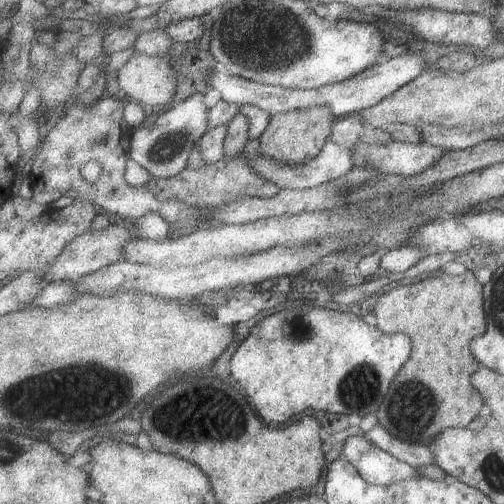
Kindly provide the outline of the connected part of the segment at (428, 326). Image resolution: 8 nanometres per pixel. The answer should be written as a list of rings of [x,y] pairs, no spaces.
[[[466,269],[462,275],[442,273],[433,280],[423,280],[411,286],[397,286],[393,290],[387,290],[379,298],[374,310],[379,318],[377,324],[383,332],[389,334],[405,332],[415,342],[411,360],[401,370],[399,378],[395,378],[383,406],[376,414],[378,424],[387,427],[389,432],[397,435],[401,440],[428,445],[438,434],[451,427],[470,428],[473,420],[487,411],[483,395],[472,382],[474,374],[481,368],[481,362],[473,356],[474,351],[469,346],[473,338],[487,332],[483,284],[477,280],[477,276]]]

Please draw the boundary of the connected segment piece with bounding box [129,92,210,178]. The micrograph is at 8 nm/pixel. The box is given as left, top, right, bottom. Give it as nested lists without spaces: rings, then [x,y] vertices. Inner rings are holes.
[[[195,92],[172,109],[159,116],[153,127],[134,131],[131,140],[130,158],[146,168],[152,176],[169,178],[182,173],[188,167],[190,154],[210,128],[210,108],[205,104],[204,93]]]

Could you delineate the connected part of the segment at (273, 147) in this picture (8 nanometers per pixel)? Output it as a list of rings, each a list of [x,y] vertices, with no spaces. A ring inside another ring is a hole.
[[[327,105],[274,114],[267,130],[259,138],[259,148],[264,155],[271,155],[287,164],[305,163],[322,153],[327,141],[331,140],[338,119],[339,116]]]

